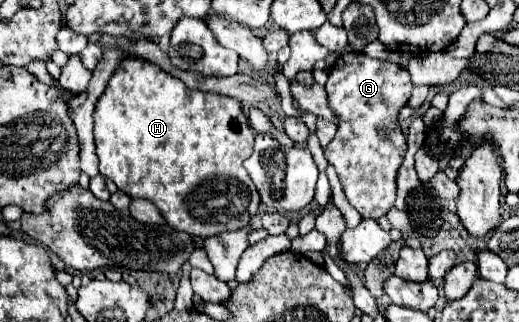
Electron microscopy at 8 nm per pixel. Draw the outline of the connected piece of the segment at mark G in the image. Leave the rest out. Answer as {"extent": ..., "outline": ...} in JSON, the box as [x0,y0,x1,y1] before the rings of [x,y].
{"extent":[324,52,412,220],"outline":[[[346,52],[328,72],[326,92],[328,106],[338,116],[338,132],[324,148],[324,156],[336,168],[348,202],[362,218],[378,220],[394,206],[396,174],[408,150],[398,114],[412,92],[410,74],[400,64],[374,60],[364,52]]]}

